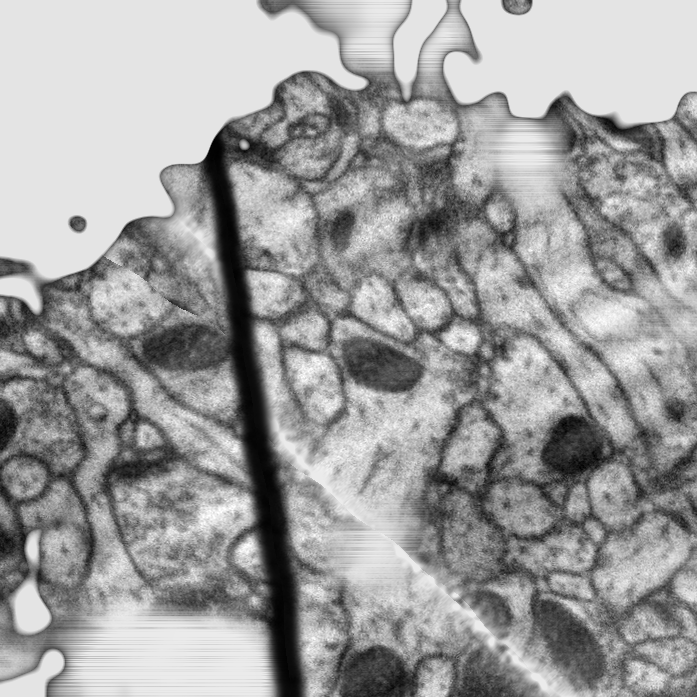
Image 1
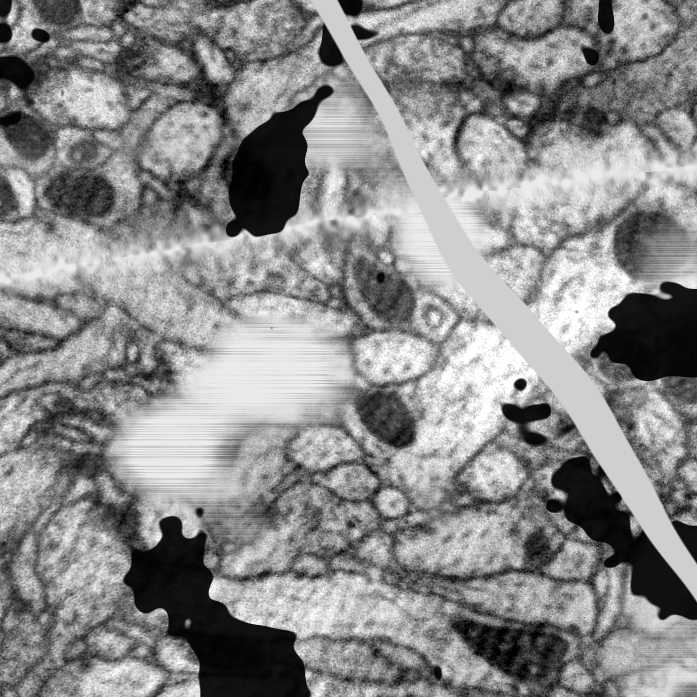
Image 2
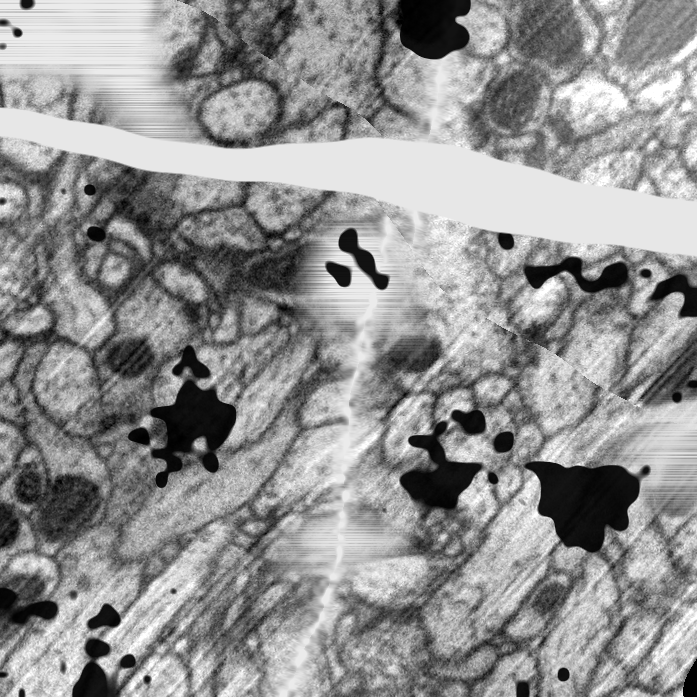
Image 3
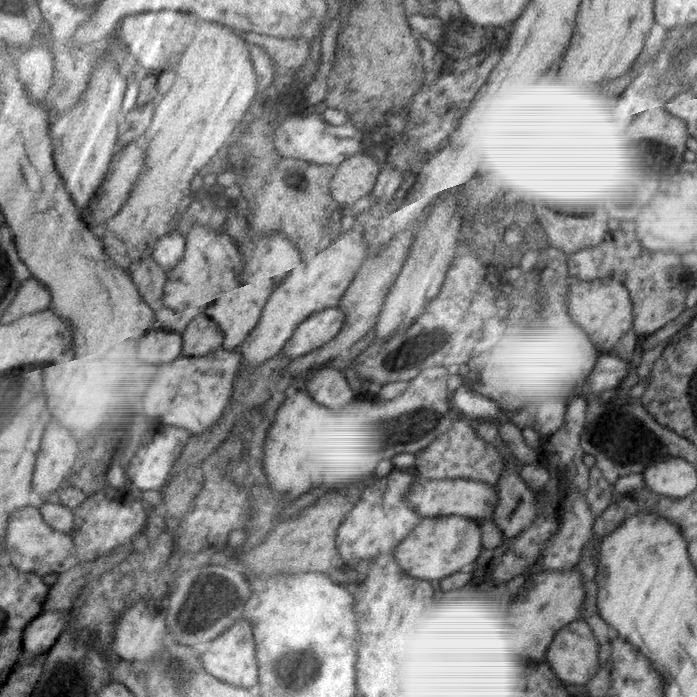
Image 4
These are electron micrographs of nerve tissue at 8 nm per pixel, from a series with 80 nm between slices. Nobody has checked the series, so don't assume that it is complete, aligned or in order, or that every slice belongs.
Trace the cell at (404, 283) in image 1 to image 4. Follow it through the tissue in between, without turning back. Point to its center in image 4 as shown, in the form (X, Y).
(201, 336)

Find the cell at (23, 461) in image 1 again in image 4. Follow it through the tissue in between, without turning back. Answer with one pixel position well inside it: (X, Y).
(673, 478)

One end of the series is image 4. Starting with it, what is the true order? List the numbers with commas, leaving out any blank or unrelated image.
4, 3, 2, 1

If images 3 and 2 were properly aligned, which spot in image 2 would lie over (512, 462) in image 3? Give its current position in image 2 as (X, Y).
(335, 560)

